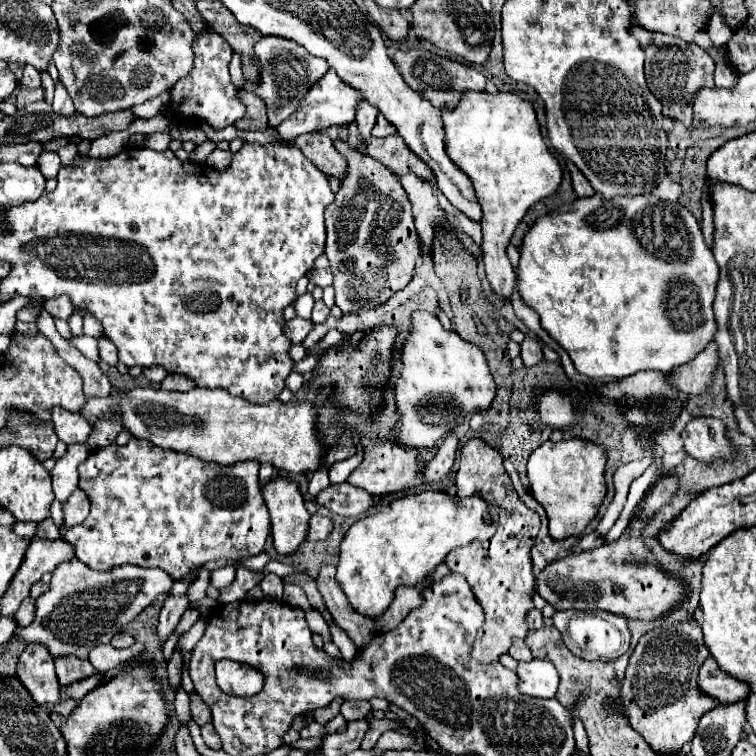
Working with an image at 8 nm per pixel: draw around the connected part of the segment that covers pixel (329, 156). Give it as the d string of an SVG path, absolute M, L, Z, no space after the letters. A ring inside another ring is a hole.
M327 132L305 134L305 146L301 148L305 158L309 158L321 172L343 178L347 172L345 158L335 150Z

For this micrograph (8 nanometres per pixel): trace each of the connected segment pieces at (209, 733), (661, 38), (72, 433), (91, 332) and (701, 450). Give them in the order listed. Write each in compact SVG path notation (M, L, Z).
M213 724L201 726L201 736L209 748L221 748L221 738L219 738L217 730L213 728Z
M641 26L629 28L629 32L639 40L645 50L645 76L649 90L663 104L663 114L671 120L681 120L687 126L693 124L693 92L703 86L713 88L713 58L693 42L685 42L661 32L649 32Z
M55 406L51 410L53 416L53 424L55 424L55 434L61 442L65 442L67 446L71 444L83 444L91 432L91 424L87 420L81 420L79 414L73 414L69 410L63 410L59 406Z
M83 316L83 320L85 320L85 328L83 328L83 332L85 332L87 336L101 338L101 334L103 334L101 324L99 324L99 322L97 322L93 316Z
M697 416L685 426L683 442L685 450L703 462L713 462L715 458L733 458L733 448L723 434L725 424L717 418Z

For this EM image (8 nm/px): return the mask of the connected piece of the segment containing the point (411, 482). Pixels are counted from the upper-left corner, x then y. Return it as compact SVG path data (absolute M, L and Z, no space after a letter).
M365 440L365 444L369 444L369 452L365 454L363 462L359 464L359 468L355 468L351 472L351 476L347 478L347 482L351 486L363 488L369 494L395 494L395 492L403 492L403 490L411 490L411 488L421 488L427 482L421 476L421 466L417 462L417 450L415 448L399 448L395 444L371 444Z

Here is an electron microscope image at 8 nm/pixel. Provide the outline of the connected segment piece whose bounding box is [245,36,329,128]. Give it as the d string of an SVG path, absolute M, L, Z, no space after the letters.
M263 36L255 44L255 52L261 64L261 80L257 84L245 82L245 90L265 100L267 114L269 114L269 126L275 128L297 110L305 92L313 86L313 82L317 82L329 70L329 66L325 60L309 56L309 52L305 52L305 48L301 48L299 44L281 40L277 36Z

